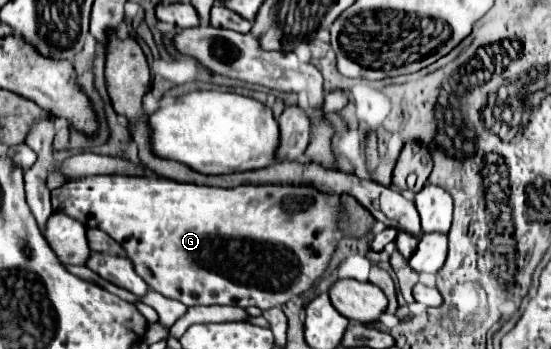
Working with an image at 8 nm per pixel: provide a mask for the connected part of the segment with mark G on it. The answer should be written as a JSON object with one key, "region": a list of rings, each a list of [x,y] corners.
{"region":[[[86,176],[78,180],[70,180],[64,186],[52,190],[52,208],[54,212],[64,212],[82,222],[86,228],[98,228],[104,230],[108,236],[112,236],[118,244],[126,248],[128,258],[134,264],[134,270],[138,276],[144,278],[144,282],[154,288],[156,292],[180,300],[186,306],[196,304],[230,304],[230,306],[258,306],[260,310],[268,310],[274,306],[282,306],[294,296],[300,296],[312,284],[324,274],[328,260],[336,248],[338,242],[338,206],[330,206],[326,200],[326,194],[306,188],[306,186],[278,186],[278,184],[264,184],[264,186],[236,186],[236,188],[214,188],[214,186],[198,186],[198,184],[186,184],[186,182],[174,182],[170,178],[162,176]]]}

